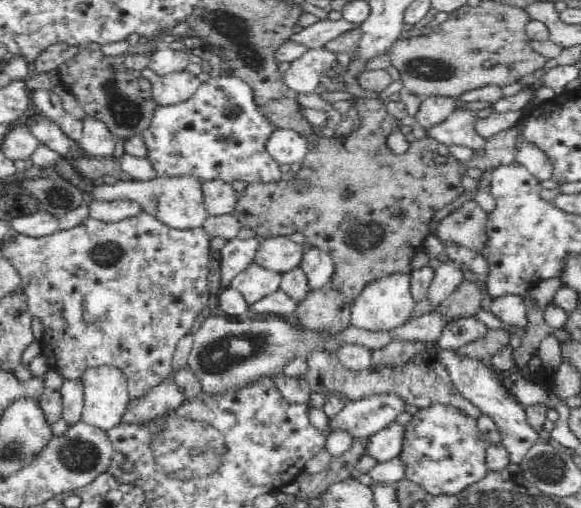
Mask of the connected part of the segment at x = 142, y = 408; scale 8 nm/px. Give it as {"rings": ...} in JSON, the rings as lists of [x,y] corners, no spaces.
{"rings":[[[172,377],[165,379],[146,396],[131,400],[126,414],[122,416],[122,423],[142,424],[160,420],[174,412],[182,403],[184,393],[176,385],[175,379]]]}

